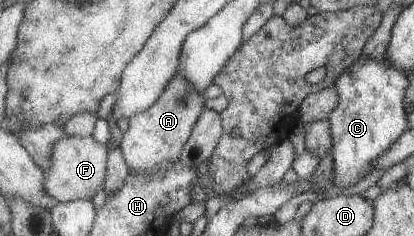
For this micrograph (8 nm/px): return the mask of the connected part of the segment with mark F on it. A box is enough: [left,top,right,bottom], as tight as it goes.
[45,136,108,202]

